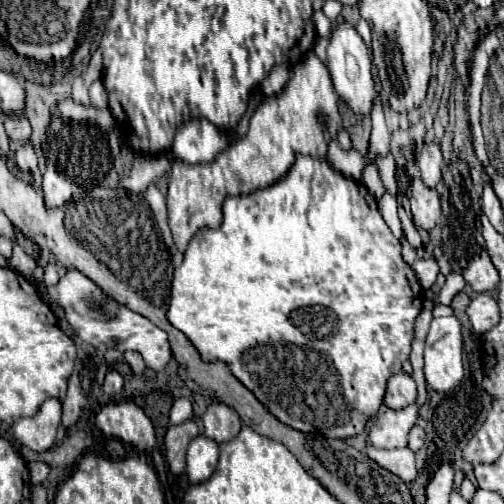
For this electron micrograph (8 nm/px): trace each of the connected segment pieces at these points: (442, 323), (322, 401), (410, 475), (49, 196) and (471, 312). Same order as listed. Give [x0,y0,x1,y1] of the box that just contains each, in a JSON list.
[[424,316,464,392],[168,154,422,438],[368,444,418,484],[42,170,78,206],[468,292,500,334]]

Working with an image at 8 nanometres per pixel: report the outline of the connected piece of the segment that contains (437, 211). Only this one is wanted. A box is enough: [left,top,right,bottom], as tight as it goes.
[410,180,442,230]

